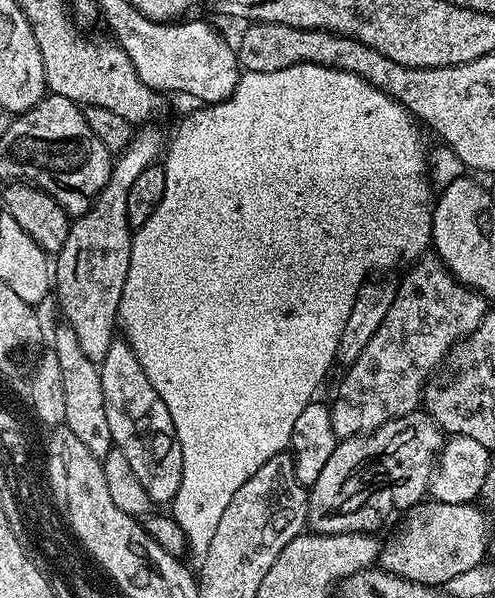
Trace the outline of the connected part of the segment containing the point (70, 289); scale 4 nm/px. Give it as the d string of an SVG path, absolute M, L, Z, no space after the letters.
M154 126L139 127L130 140L130 145L123 152L117 153L116 159L110 165L110 177L104 190L92 202L88 211L71 223L68 238L52 264L52 288L56 296L58 292L58 304L66 315L63 316L65 323L73 328L75 338L80 344L84 344L84 354L88 354L88 358L96 365L101 365L108 354L108 346L112 346L116 339L114 328L116 332L116 325L119 323L118 307L120 298L124 294L124 278L128 278L132 239L132 229L128 222L128 189L131 188L132 182L136 182L137 176L144 174L148 166L159 163L164 152L161 130L150 127Z

